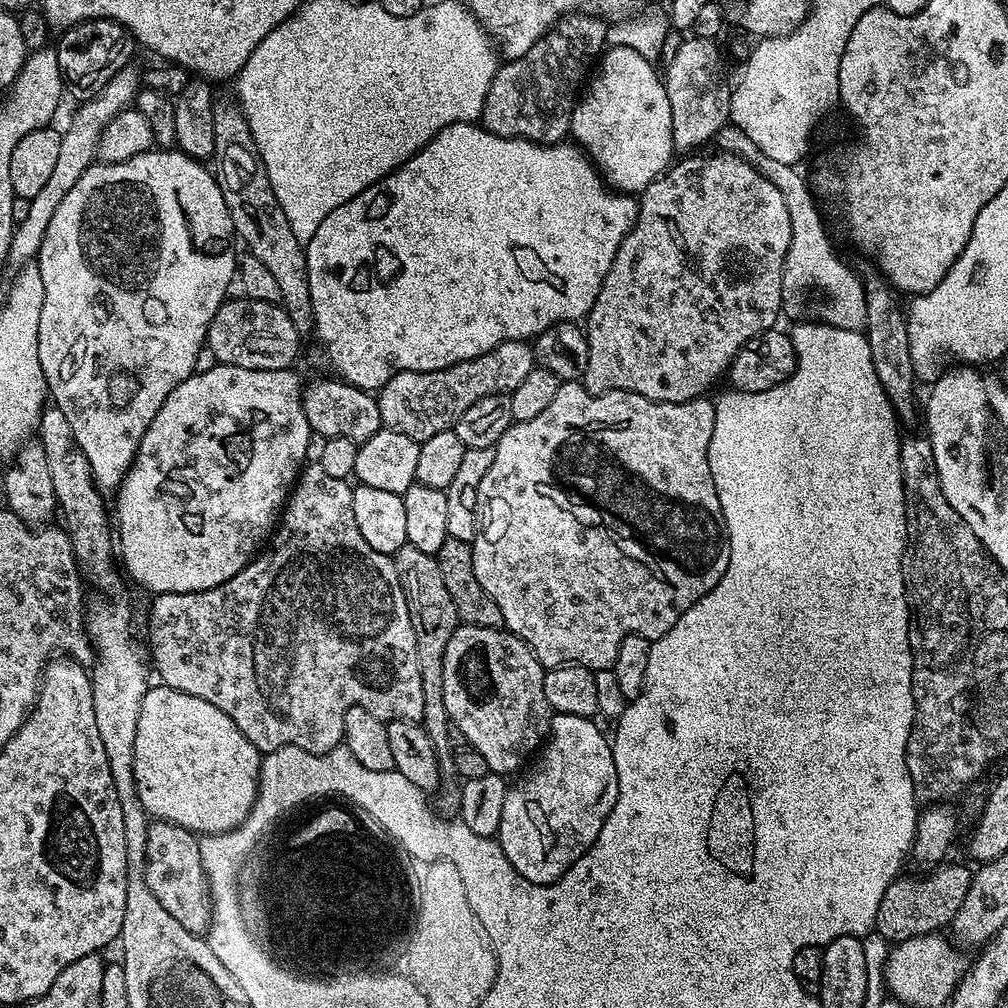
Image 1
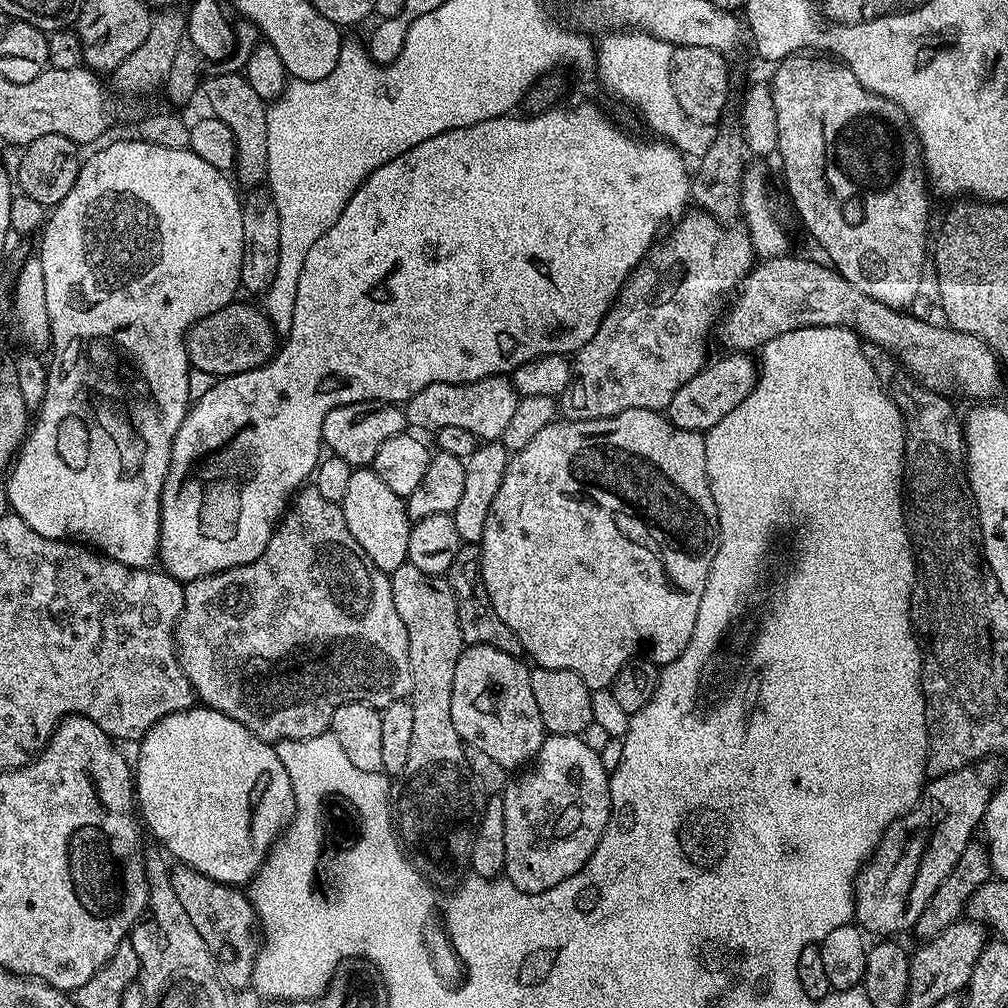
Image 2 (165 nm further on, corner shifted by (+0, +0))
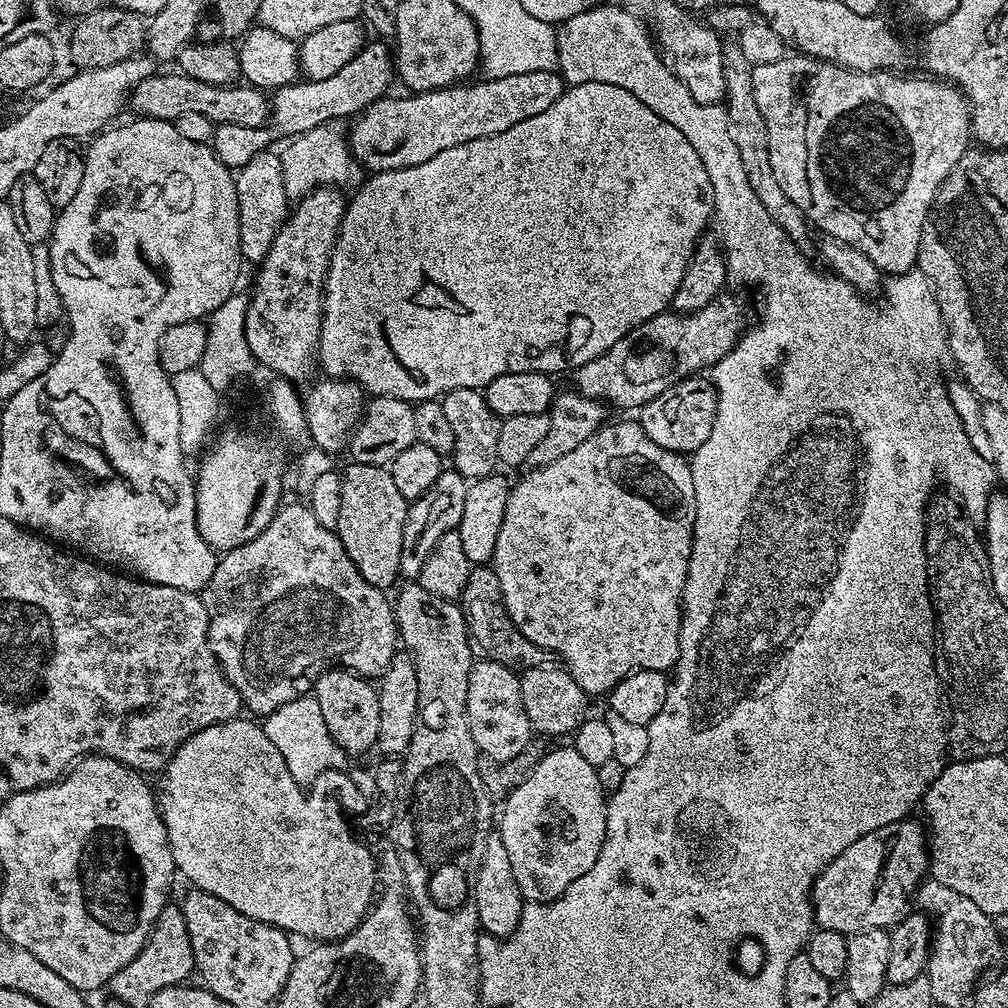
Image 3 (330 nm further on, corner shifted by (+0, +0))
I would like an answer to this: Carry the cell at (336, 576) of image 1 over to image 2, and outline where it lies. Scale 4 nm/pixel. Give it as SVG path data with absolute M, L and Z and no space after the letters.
M305 486L296 493L290 507L277 523L266 550L253 564L215 572L212 576L199 576L184 584L184 609L176 622L176 657L190 686L196 691L197 701L203 707L218 710L234 718L234 722L242 722L242 726L246 726L255 736L269 742L314 738L331 729L334 710L338 706L370 704L373 708L382 710L405 699L412 691L408 635L394 606L389 573L378 570L378 566L374 566L374 562L366 558L366 550L362 550L358 542L354 542L350 526L346 526L343 507L330 502L330 498L322 498L322 494L318 494L314 486Z

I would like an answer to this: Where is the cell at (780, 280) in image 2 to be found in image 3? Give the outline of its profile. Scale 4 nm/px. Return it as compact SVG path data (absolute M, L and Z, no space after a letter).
M721 294L712 300L702 310L681 314L671 310L660 312L654 318L642 322L637 328L630 329L606 354L586 362L582 367L571 373L575 391L581 396L589 396L605 405L613 404L616 408L633 408L639 410L646 402L658 398L670 386L682 382L687 376L695 376L705 370L711 370L730 350L740 342L741 336L746 331L744 324L744 308L729 294Z

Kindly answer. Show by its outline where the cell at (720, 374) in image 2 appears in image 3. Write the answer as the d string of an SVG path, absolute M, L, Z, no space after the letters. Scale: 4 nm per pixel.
M697 374L687 376L682 382L670 386L670 390L658 394L658 398L646 402L639 409L638 422L642 430L646 430L646 438L650 438L650 442L658 442L658 446L671 452L691 454L702 446L702 442L706 442L706 438L710 438L717 410L716 387L711 379Z

